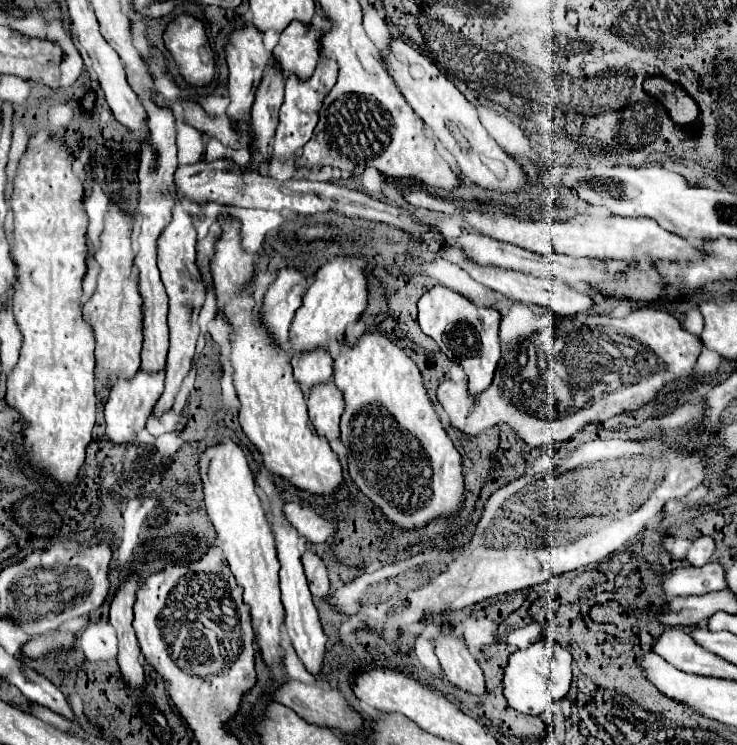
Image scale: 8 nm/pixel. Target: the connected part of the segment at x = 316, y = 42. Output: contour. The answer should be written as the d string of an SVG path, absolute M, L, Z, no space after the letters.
M293 21L273 49L273 57L283 73L297 73L297 77L307 79L319 61L321 37L323 31L315 31L309 23Z

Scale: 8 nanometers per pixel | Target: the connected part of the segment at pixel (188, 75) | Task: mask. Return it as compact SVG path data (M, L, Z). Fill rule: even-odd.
M181 15L165 29L165 45L171 51L181 75L191 85L207 85L215 77L213 51L199 19Z

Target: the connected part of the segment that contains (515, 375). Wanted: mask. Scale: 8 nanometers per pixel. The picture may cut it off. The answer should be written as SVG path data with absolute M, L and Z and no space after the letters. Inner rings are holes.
M651 305L637 307L621 319L609 315L579 313L509 343L503 349L493 383L483 393L471 395L467 389L467 379L461 379L441 383L437 389L437 397L447 411L451 425L467 435L479 435L489 427L505 423L527 445L545 447L567 441L587 423L601 423L613 415L635 411L641 405L653 401L655 395L667 385L689 379L699 351L699 337L687 333L673 315Z

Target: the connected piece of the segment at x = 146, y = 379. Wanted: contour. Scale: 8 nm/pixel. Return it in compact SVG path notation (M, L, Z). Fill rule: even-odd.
M165 369L157 371L157 373L145 373L145 371L137 371L135 377L131 379L123 379L119 377L115 381L115 385L111 387L111 395L105 403L105 419L107 419L107 435L111 441L115 443L131 443L133 435L139 433L141 429L145 429L145 419L151 413L151 407L159 401L161 391L163 391L163 383L165 383Z

